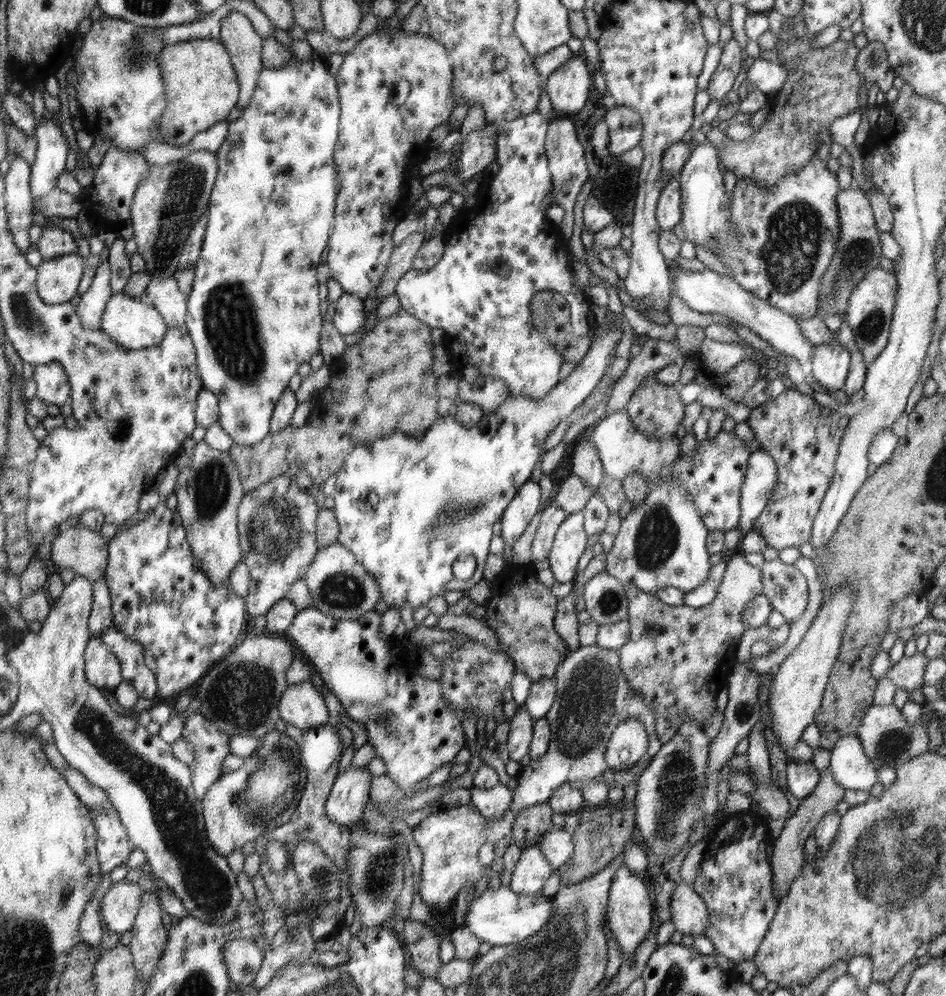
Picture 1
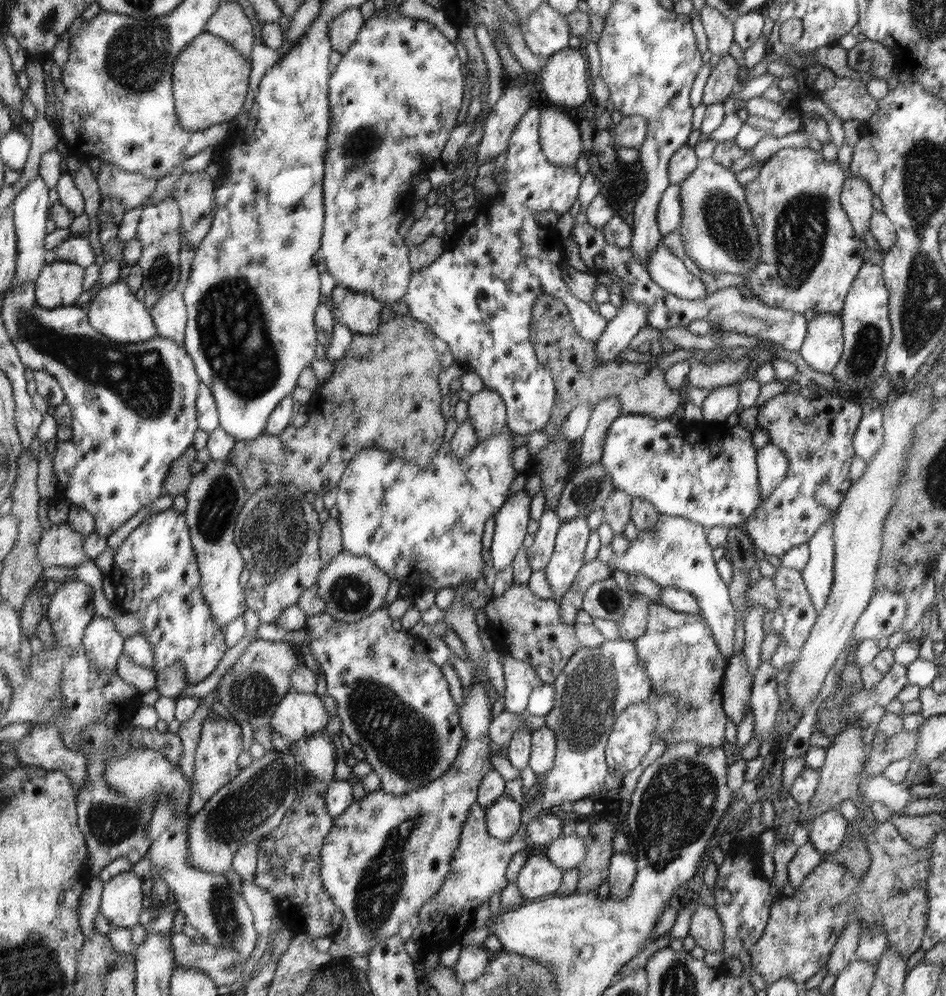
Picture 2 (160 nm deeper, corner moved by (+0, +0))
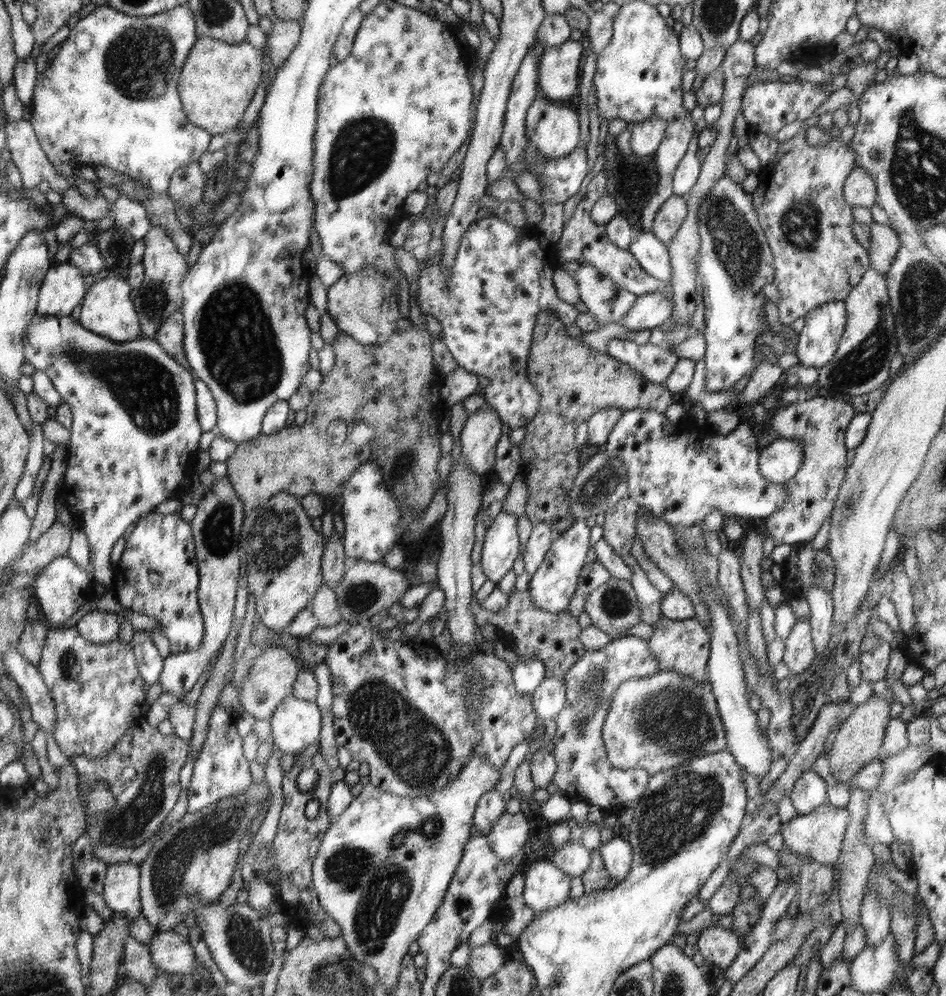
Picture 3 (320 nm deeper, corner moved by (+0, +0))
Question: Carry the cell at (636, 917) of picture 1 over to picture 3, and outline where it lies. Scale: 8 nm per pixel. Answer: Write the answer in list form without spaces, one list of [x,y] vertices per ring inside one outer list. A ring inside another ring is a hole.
[[[615,835],[606,844],[602,843],[599,851],[605,869],[611,878],[616,878],[620,882],[628,876],[633,861],[633,848],[628,841]]]

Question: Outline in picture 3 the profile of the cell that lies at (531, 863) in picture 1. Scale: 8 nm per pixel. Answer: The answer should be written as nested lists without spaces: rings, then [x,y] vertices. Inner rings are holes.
[[[536,861],[524,876],[523,901],[535,914],[560,906],[570,898],[571,876],[553,862]]]

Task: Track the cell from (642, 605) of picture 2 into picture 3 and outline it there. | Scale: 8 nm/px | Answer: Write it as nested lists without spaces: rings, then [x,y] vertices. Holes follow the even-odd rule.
[[[632,554],[622,557],[624,564],[632,567],[634,576],[632,576],[631,586],[636,594],[636,600],[640,605],[641,622],[654,625],[661,619],[662,596],[647,576],[644,570],[638,564]]]

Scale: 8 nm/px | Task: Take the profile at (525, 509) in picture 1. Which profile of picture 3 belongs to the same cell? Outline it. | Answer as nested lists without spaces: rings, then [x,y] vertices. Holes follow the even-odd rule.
[[[500,512],[487,529],[480,562],[483,580],[489,579],[496,586],[512,569],[516,556],[520,554],[520,538],[516,530],[516,520],[510,514]]]

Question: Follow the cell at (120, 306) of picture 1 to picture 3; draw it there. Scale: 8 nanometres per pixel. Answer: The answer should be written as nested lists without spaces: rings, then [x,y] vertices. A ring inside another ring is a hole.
[[[105,273],[96,277],[94,283],[88,289],[88,294],[83,300],[82,314],[80,314],[80,325],[94,334],[107,337],[108,340],[116,342],[128,342],[140,338],[139,312],[135,303],[130,299],[132,292],[131,284],[128,284],[126,276]]]

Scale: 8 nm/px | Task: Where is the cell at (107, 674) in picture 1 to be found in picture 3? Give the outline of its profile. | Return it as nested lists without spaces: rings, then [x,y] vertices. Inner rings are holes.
[[[90,611],[76,624],[75,629],[89,641],[109,643],[118,639],[120,616],[109,611]]]

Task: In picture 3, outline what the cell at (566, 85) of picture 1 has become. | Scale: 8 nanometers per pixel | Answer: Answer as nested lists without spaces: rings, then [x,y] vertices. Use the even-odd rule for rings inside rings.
[[[568,40],[565,44],[548,48],[538,62],[538,86],[549,101],[565,101],[579,95],[580,88],[580,62],[582,62],[584,46],[582,41]]]

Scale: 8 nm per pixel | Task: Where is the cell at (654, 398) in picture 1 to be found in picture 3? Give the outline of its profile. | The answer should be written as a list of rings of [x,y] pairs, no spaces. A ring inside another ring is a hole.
[[[551,308],[544,309],[544,316],[540,316],[540,328],[536,328],[536,344],[532,344],[532,360],[528,360],[527,376],[532,376],[532,384],[539,389],[539,403],[537,414],[525,426],[525,437],[519,444],[520,470],[517,473],[526,482],[528,498],[526,498],[525,516],[532,525],[546,523],[556,534],[562,534],[572,527],[576,517],[572,516],[571,490],[580,472],[579,444],[575,439],[576,428],[587,421],[595,412],[604,408],[645,408],[664,413],[666,408],[674,402],[672,392],[661,384],[654,384],[640,376],[629,364],[612,358],[607,353],[599,353],[583,345],[575,337],[566,333],[566,325]]]

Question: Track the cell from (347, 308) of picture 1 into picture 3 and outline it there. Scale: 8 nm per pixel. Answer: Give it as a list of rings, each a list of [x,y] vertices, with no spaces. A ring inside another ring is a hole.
[[[375,268],[360,269],[327,288],[327,313],[342,333],[360,344],[384,344],[397,331],[400,316],[399,282]]]

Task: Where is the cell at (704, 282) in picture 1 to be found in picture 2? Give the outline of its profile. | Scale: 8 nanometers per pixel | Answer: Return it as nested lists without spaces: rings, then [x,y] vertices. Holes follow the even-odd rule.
[[[662,242],[648,257],[647,269],[652,280],[670,294],[684,300],[706,298],[706,286],[701,279],[694,277],[684,267],[684,261],[674,256]]]

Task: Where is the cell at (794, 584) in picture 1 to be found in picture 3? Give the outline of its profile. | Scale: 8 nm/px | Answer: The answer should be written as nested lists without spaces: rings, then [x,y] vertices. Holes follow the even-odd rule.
[[[798,619],[785,640],[782,662],[790,669],[791,675],[798,675],[814,663],[816,656],[810,623],[804,619]]]

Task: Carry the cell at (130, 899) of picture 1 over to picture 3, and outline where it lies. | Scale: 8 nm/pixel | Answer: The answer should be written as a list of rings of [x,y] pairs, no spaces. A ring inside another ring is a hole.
[[[132,861],[107,864],[101,895],[114,913],[121,912],[132,919],[141,913],[140,879],[139,864]]]

